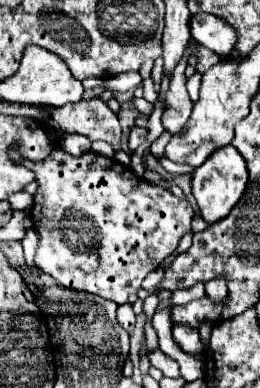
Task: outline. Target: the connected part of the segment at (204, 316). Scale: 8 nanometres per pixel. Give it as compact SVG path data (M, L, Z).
M201 298L201 300L195 300L191 304L185 304L185 306L175 306L173 308L173 322L181 322L181 324L189 324L189 326L195 326L199 328L201 322L205 320L211 320L211 322L217 322L219 320L219 314L223 310L223 304L213 304L209 298Z

